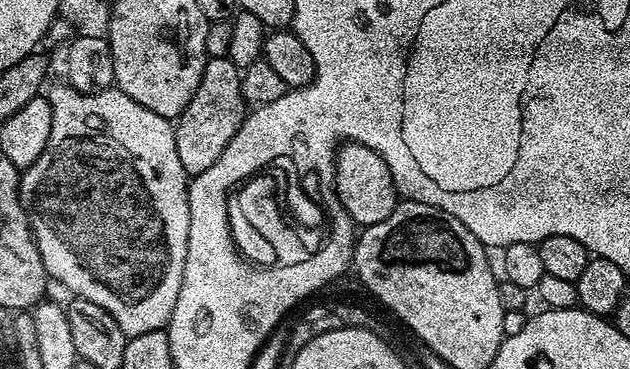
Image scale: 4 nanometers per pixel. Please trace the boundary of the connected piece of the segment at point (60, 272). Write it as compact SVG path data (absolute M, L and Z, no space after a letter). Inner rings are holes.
M60 82L49 92L49 99L52 106L52 132L47 148L27 167L19 181L19 201L23 204L27 224L35 236L37 250L41 254L41 262L48 277L54 283L56 280L61 287L68 288L72 297L97 302L101 310L109 310L117 326L121 326L121 330L129 338L137 334L149 334L149 330L166 329L173 314L173 306L177 306L177 294L181 294L181 278L185 270L185 254L189 242L189 177L181 166L181 158L177 158L177 142L172 121L166 120L161 114L153 114L153 110L145 110L145 106L133 102L129 94L120 92L114 86L102 92L83 93L66 82Z

